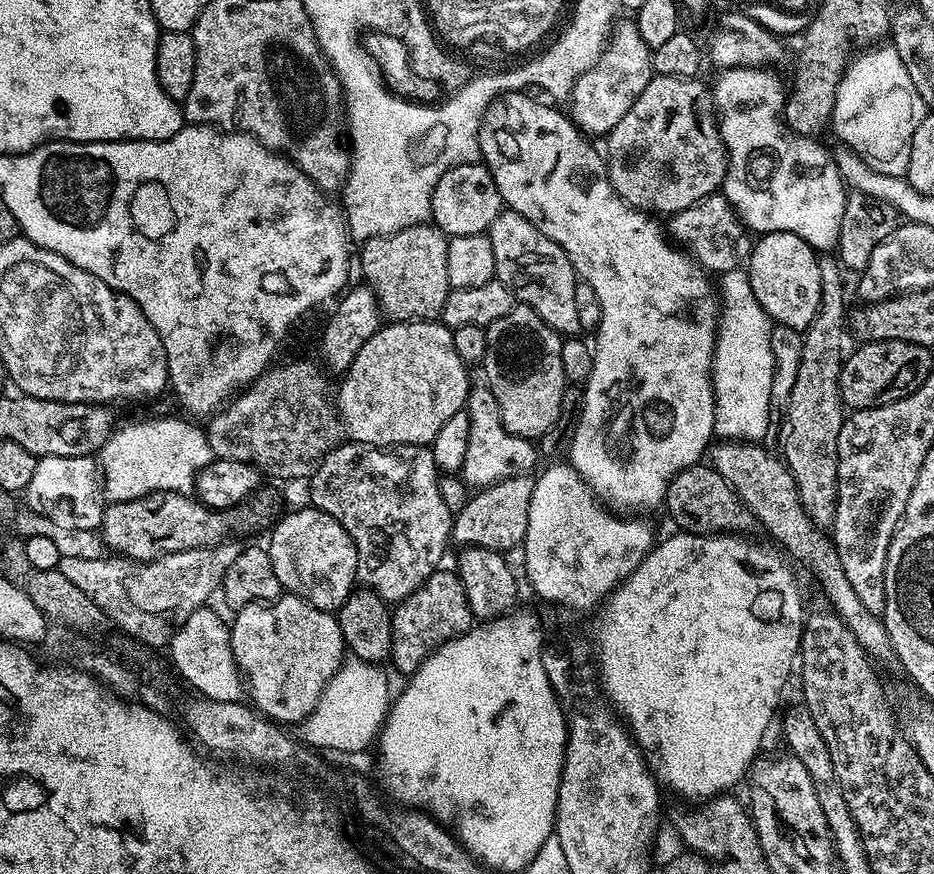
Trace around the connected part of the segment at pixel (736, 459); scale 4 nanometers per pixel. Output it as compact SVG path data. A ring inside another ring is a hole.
M742 440L716 442L709 447L706 460L715 472L722 474L722 478L726 478L726 482L731 484L741 502L752 511L755 523L761 524L778 543L788 547L787 555L793 561L808 560L809 566L816 571L825 594L832 602L831 607L839 612L865 653L873 657L889 655L892 652L892 643L884 628L883 619L877 613L866 610L866 606L862 606L858 594L854 594L854 586L850 586L850 581L846 578L846 570L842 570L842 558L838 558L835 544L805 514L787 464L775 451L767 452L764 446L760 442Z

